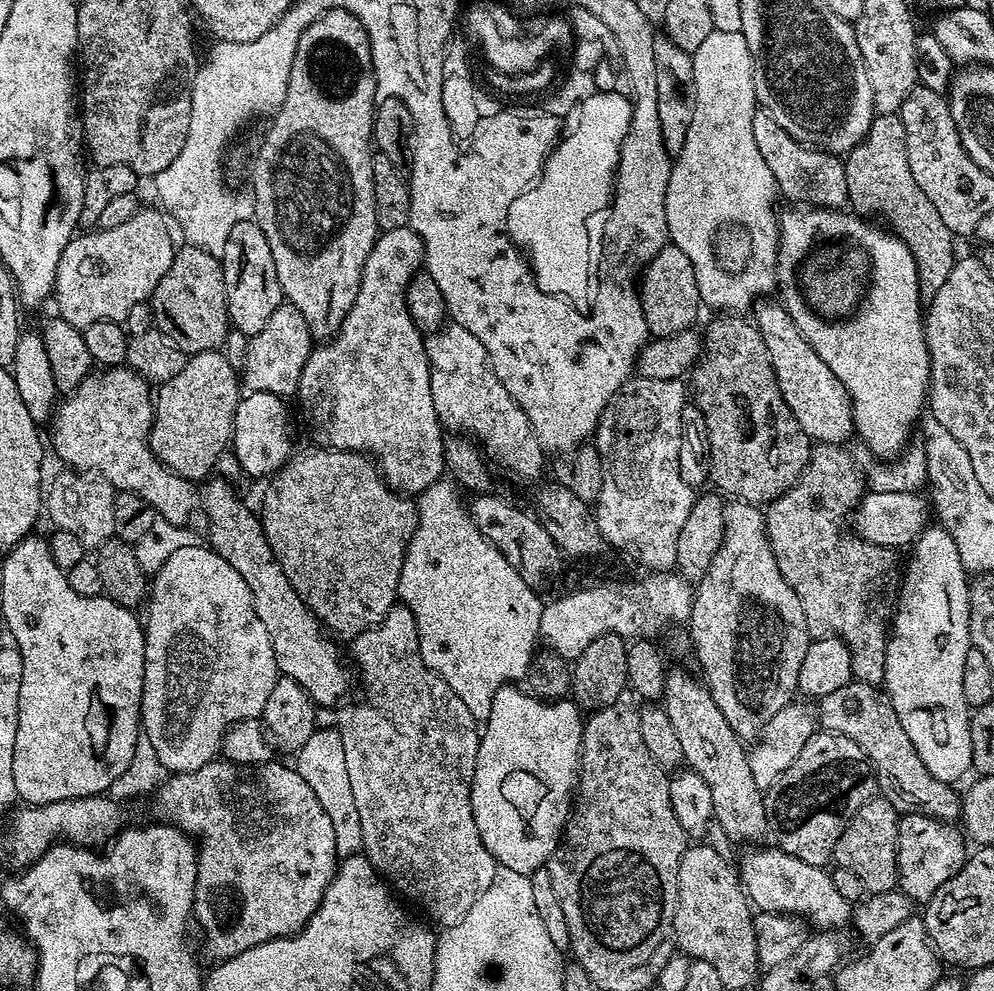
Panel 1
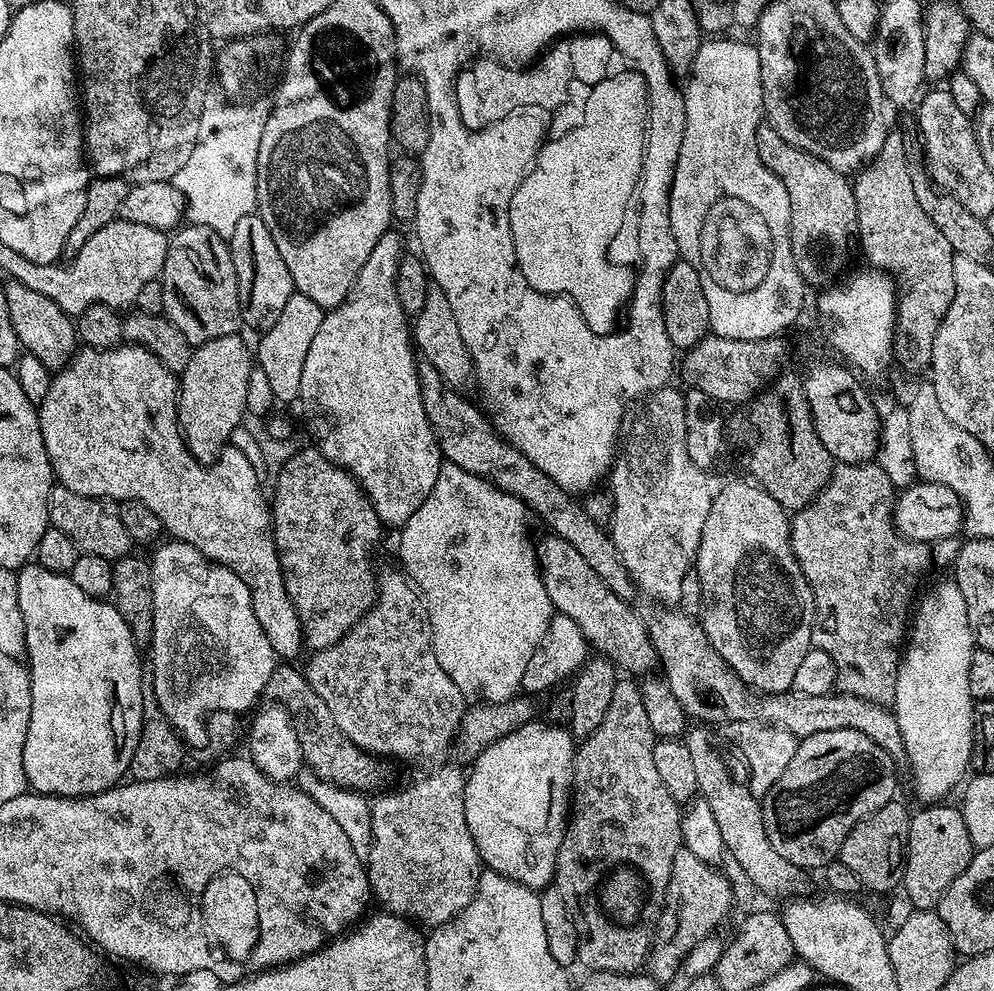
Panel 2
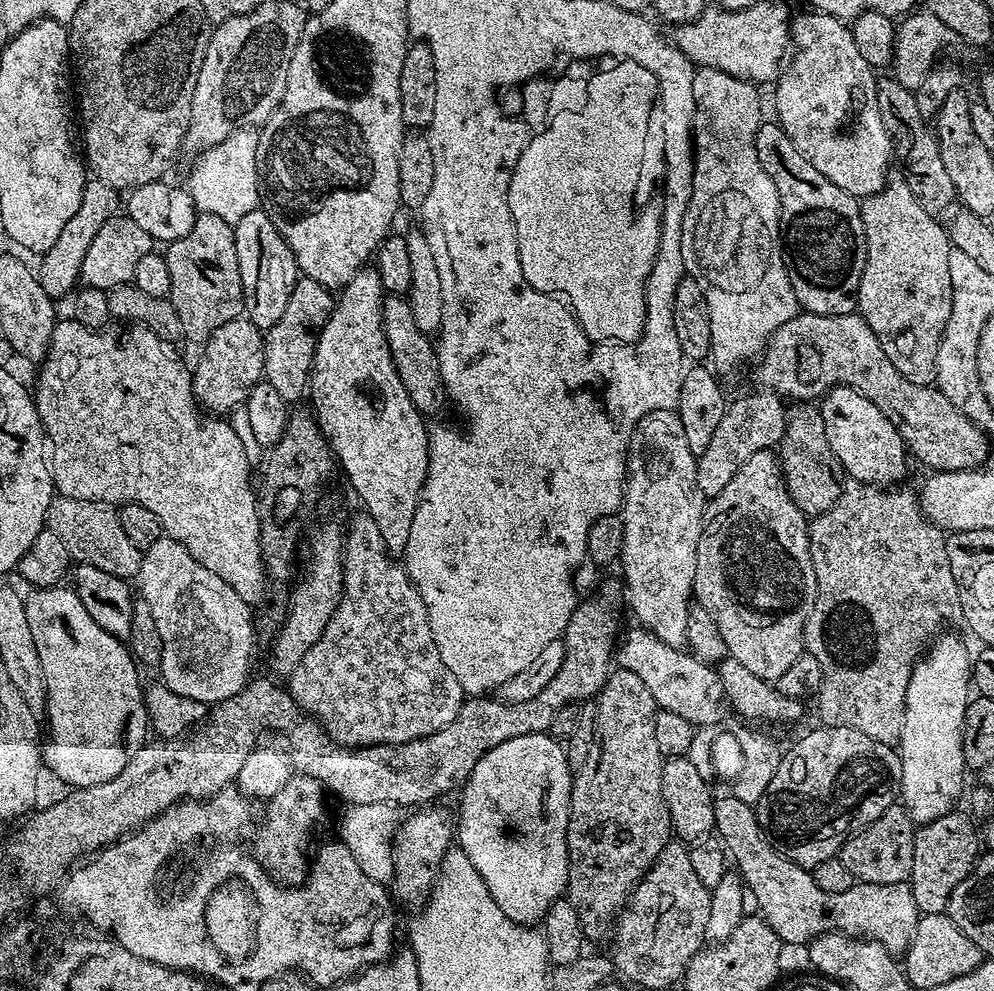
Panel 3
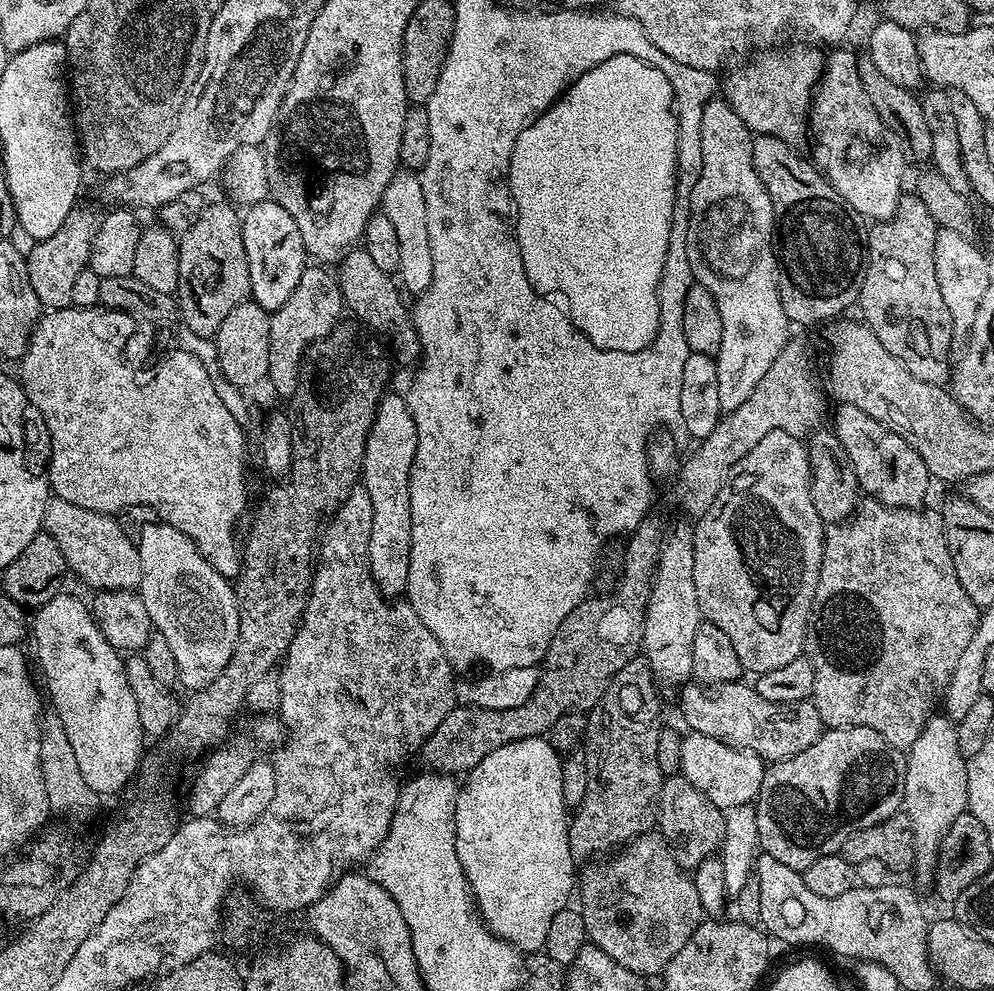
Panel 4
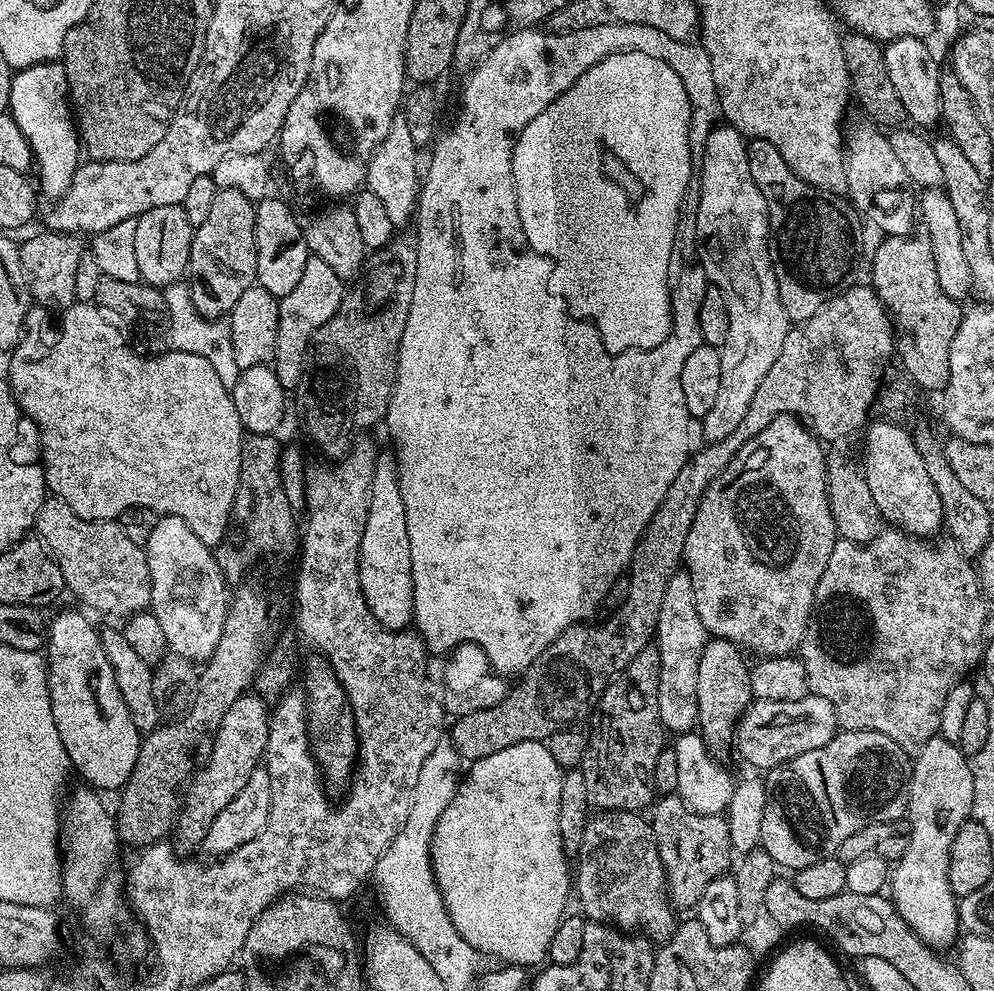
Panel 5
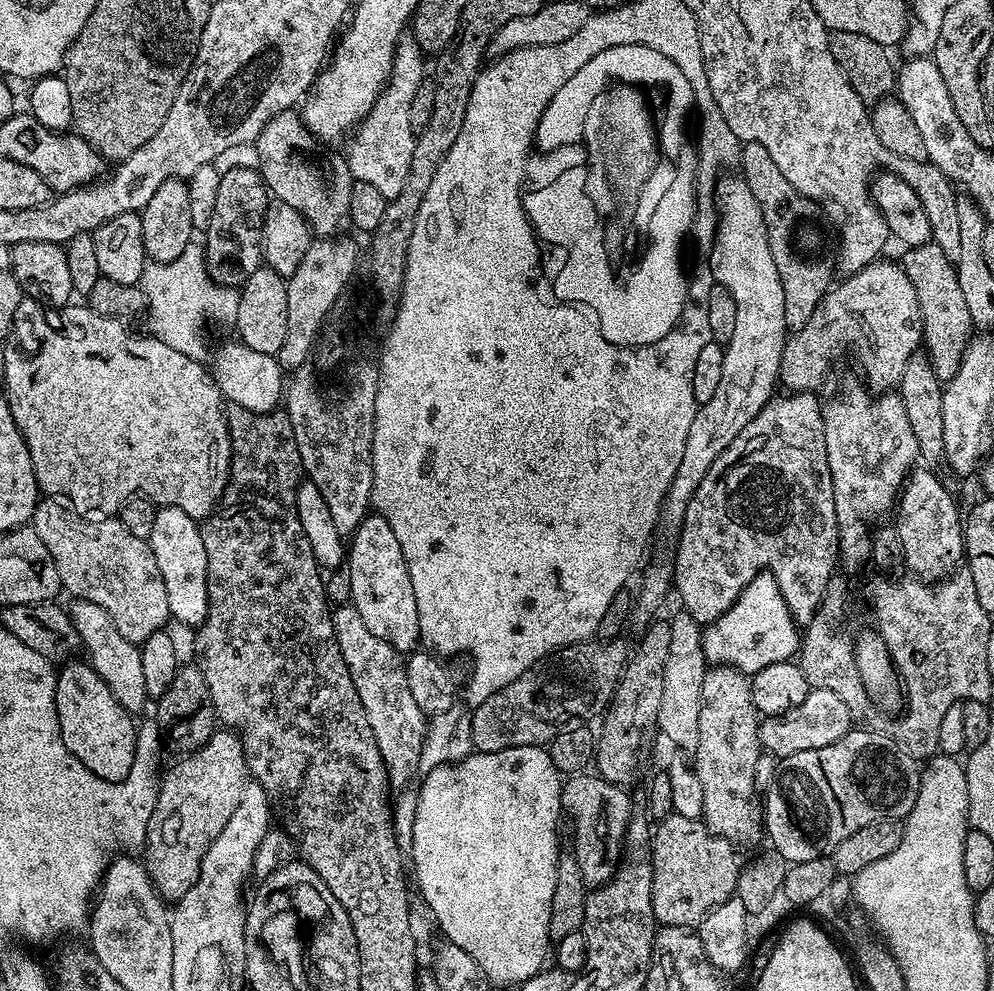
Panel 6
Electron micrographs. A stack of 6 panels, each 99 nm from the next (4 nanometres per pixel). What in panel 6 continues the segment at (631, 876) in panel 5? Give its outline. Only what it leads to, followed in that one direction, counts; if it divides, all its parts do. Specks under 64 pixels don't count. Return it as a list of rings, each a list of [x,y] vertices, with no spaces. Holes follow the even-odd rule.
[[[572,774],[563,781],[560,807],[563,815],[572,819],[571,851],[576,854],[578,870],[582,870],[584,883],[599,886],[608,883],[618,871],[622,851],[626,844],[628,824],[634,818],[632,800],[619,784],[606,782],[598,774]]]

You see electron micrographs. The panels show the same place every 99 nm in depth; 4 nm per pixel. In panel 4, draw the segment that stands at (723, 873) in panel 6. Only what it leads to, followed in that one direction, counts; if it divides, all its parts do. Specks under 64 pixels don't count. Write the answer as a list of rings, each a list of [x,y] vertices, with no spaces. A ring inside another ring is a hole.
[[[681,774],[665,779],[660,787],[656,810],[659,835],[668,843],[668,848],[674,854],[680,868],[695,870],[703,860],[721,847],[724,840],[725,813],[718,806],[712,805]]]

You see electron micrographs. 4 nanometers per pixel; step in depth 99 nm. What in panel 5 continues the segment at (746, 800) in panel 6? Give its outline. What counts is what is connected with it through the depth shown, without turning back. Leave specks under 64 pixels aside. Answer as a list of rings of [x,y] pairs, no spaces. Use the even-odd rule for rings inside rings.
[[[719,638],[709,639],[707,646],[702,650],[702,662],[698,662],[698,732],[707,748],[711,750],[724,748],[727,744],[729,747],[736,724],[744,717],[744,712],[754,699],[748,673],[750,664],[749,661],[744,661],[743,655],[745,656],[745,653],[737,645]]]

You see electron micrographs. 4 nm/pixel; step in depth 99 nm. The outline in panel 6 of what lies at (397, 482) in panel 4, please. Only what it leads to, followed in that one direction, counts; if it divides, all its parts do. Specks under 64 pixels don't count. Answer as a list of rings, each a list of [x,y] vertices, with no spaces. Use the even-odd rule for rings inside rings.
[[[369,514],[351,533],[346,548],[347,568],[348,588],[352,591],[350,604],[362,614],[366,630],[374,638],[382,638],[395,652],[411,653],[420,644],[418,602],[414,602],[414,586],[410,586],[410,570],[406,558],[402,558],[402,546],[398,546],[398,538],[394,538],[394,530],[390,530],[386,518]]]

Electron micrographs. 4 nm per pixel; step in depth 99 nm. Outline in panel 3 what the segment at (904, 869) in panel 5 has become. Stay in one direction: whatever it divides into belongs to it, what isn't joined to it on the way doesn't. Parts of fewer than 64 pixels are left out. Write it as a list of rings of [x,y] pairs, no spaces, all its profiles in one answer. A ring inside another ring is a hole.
[[[940,634],[931,641],[930,650],[917,660],[912,667],[910,686],[906,688],[906,706],[898,751],[902,762],[902,782],[899,799],[910,814],[912,823],[919,826],[929,824],[934,818],[953,811],[964,792],[964,755],[962,754],[962,734],[966,706],[970,699],[973,657],[968,656],[968,648],[956,636]]]

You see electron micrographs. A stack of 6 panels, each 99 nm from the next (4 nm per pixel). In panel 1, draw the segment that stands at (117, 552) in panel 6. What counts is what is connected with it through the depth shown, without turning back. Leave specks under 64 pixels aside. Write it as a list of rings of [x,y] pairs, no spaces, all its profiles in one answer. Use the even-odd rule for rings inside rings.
[[[60,470],[46,488],[46,516],[56,523],[62,532],[74,534],[78,542],[86,546],[105,544],[116,535],[114,530],[114,498],[117,489],[110,482],[92,474],[81,474],[75,470]]]

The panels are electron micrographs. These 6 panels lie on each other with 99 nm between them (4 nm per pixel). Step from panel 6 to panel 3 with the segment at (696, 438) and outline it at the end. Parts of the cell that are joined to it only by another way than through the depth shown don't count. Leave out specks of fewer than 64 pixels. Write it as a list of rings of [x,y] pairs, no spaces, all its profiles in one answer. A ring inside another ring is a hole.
[[[697,67],[694,74],[694,106],[696,107],[696,115],[692,118],[694,163],[692,165],[692,193],[682,218],[682,258],[685,273],[693,276],[698,286],[702,286],[702,294],[706,294],[706,306],[710,306],[710,338],[712,339],[710,360],[717,369],[736,368],[739,364],[746,363],[747,360],[755,361],[763,353],[769,338],[776,333],[778,326],[790,322],[790,318],[794,318],[798,311],[794,286],[790,286],[785,253],[778,247],[777,237],[776,240],[772,237],[772,232],[781,231],[780,199],[774,182],[770,182],[770,174],[766,174],[766,170],[762,170],[762,162],[758,162],[756,131],[760,129],[762,117],[760,117],[760,96],[756,90],[758,88],[755,83],[731,76],[717,68]]]

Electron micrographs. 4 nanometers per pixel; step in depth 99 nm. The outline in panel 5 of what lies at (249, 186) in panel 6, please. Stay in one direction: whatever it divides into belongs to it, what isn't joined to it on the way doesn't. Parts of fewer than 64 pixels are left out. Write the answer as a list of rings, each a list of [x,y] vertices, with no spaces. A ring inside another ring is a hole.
[[[221,188],[214,194],[206,222],[195,225],[186,276],[193,305],[201,316],[227,317],[234,302],[256,284],[255,221],[256,204],[246,194],[236,188]]]

